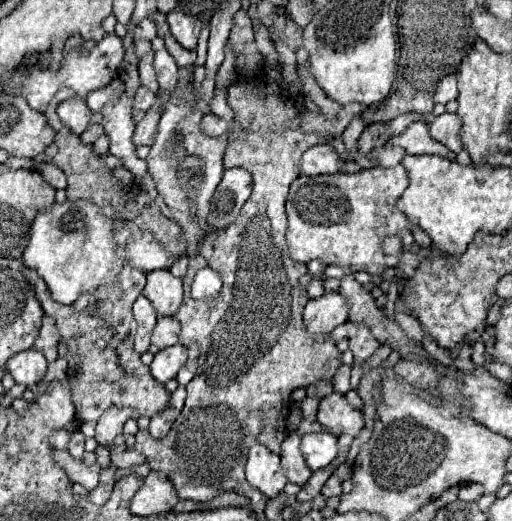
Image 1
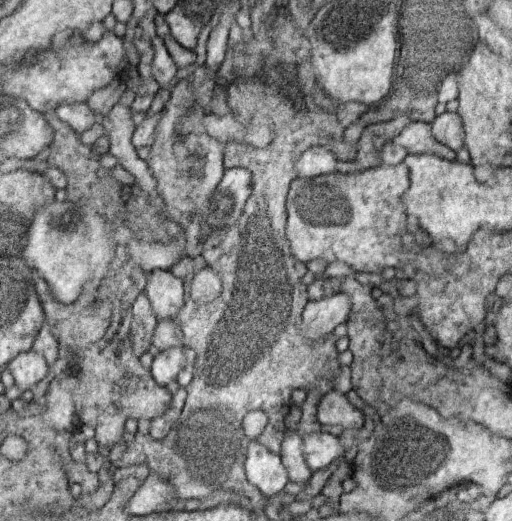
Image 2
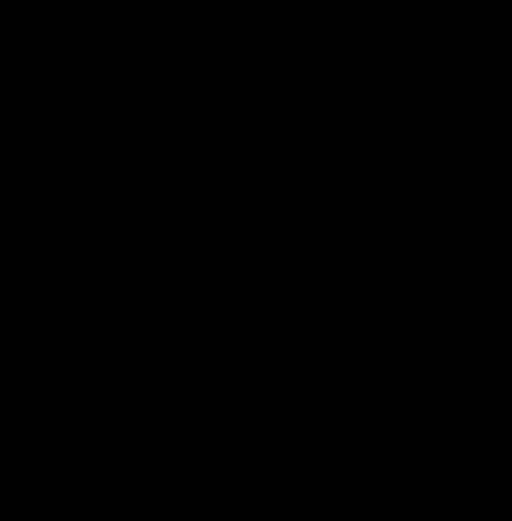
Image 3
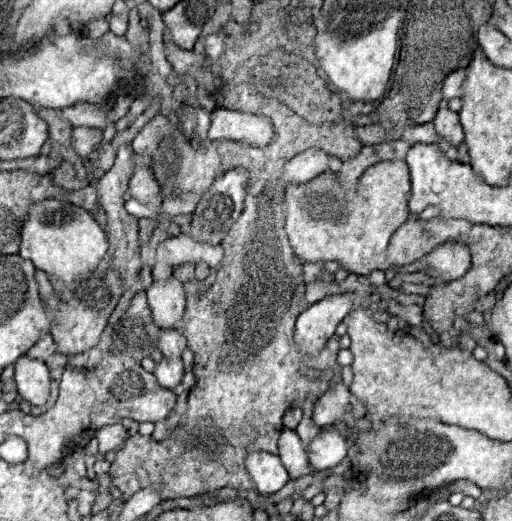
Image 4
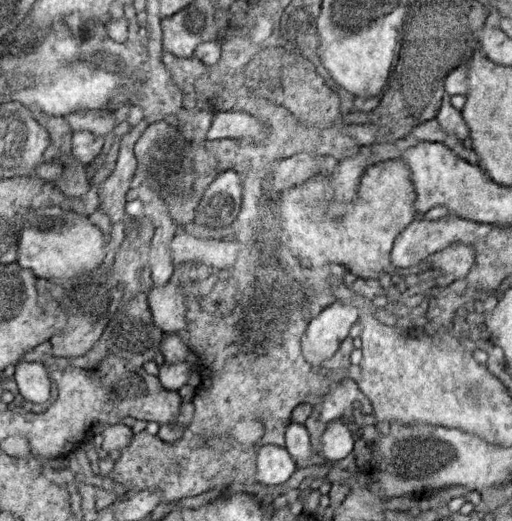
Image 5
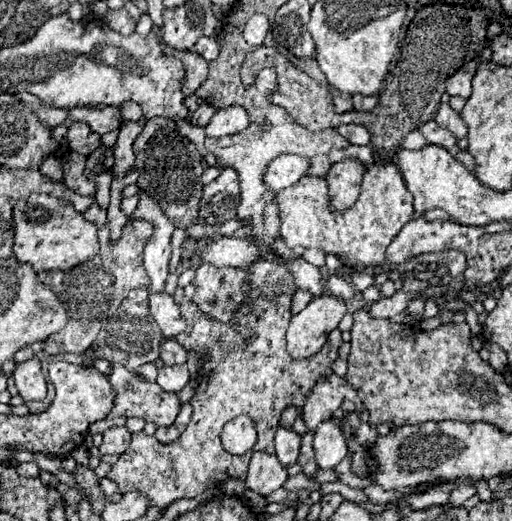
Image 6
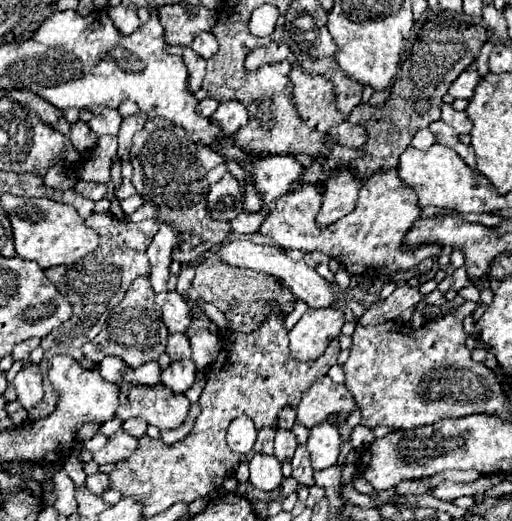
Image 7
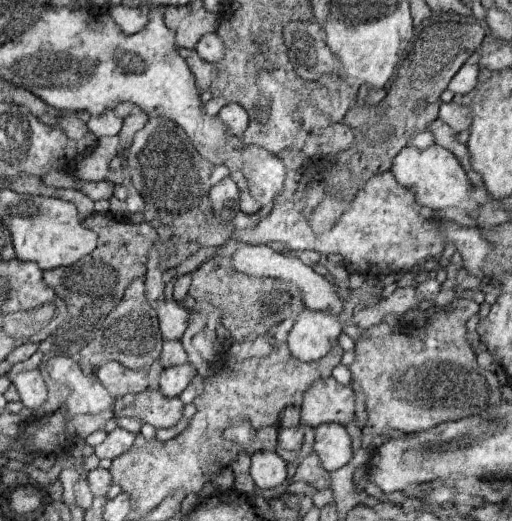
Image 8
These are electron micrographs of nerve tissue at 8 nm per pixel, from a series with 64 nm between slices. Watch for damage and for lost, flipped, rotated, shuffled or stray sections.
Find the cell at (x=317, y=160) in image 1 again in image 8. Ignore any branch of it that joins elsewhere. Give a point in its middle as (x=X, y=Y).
(x=78, y=60)

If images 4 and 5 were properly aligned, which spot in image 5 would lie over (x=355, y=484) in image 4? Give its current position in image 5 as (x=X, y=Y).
(x=359, y=477)

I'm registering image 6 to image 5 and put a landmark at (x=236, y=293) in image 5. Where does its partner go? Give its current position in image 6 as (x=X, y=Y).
(x=230, y=289)

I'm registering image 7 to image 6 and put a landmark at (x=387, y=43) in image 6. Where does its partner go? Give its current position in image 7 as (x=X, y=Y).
(x=395, y=43)

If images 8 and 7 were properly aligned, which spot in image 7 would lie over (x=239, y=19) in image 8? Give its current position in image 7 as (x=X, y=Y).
(x=237, y=14)

